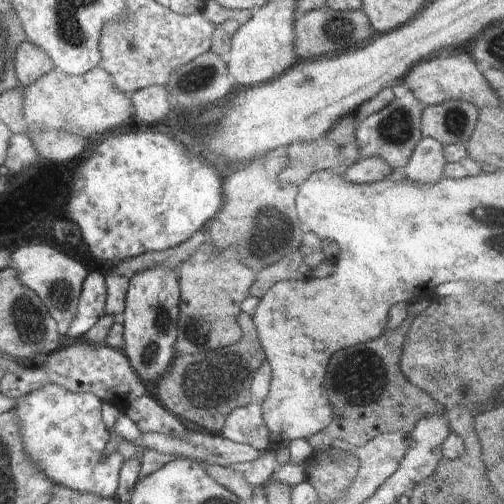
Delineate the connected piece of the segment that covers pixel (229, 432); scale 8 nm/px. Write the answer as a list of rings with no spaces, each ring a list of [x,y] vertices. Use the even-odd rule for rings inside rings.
[[[253,402],[236,408],[226,416],[222,437],[230,441],[252,446],[257,451],[266,451],[273,440],[262,415],[261,404]]]

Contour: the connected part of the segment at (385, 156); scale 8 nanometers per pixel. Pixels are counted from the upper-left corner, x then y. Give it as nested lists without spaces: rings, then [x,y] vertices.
[[[407,91],[404,96],[395,98],[386,108],[372,114],[370,118],[356,124],[356,144],[360,158],[378,156],[382,158],[390,168],[407,167],[416,144],[423,138],[421,136],[421,117],[424,105],[420,103],[414,94]]]

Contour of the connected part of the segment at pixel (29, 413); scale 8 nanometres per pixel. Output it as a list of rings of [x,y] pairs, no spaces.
[[[46,384],[18,399],[11,412],[22,436],[26,460],[52,484],[82,494],[113,498],[119,488],[120,470],[127,458],[114,452],[106,456],[110,432],[102,422],[100,401],[94,394],[74,393]]]

